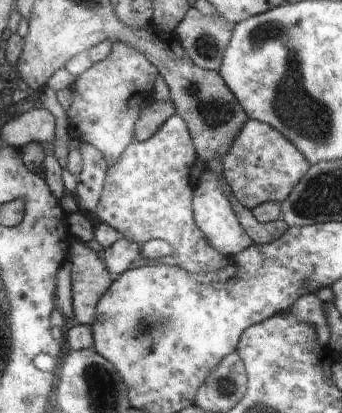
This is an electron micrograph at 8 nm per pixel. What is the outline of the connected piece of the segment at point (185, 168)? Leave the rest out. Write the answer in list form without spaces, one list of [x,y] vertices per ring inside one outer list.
[[[171,115],[149,139],[129,143],[118,162],[108,167],[94,213],[102,223],[109,224],[139,246],[151,239],[165,241],[174,249],[171,260],[187,272],[222,271],[230,263],[229,257],[209,246],[193,222],[193,190],[189,178],[197,160],[198,151],[194,148],[186,121],[183,117]]]

